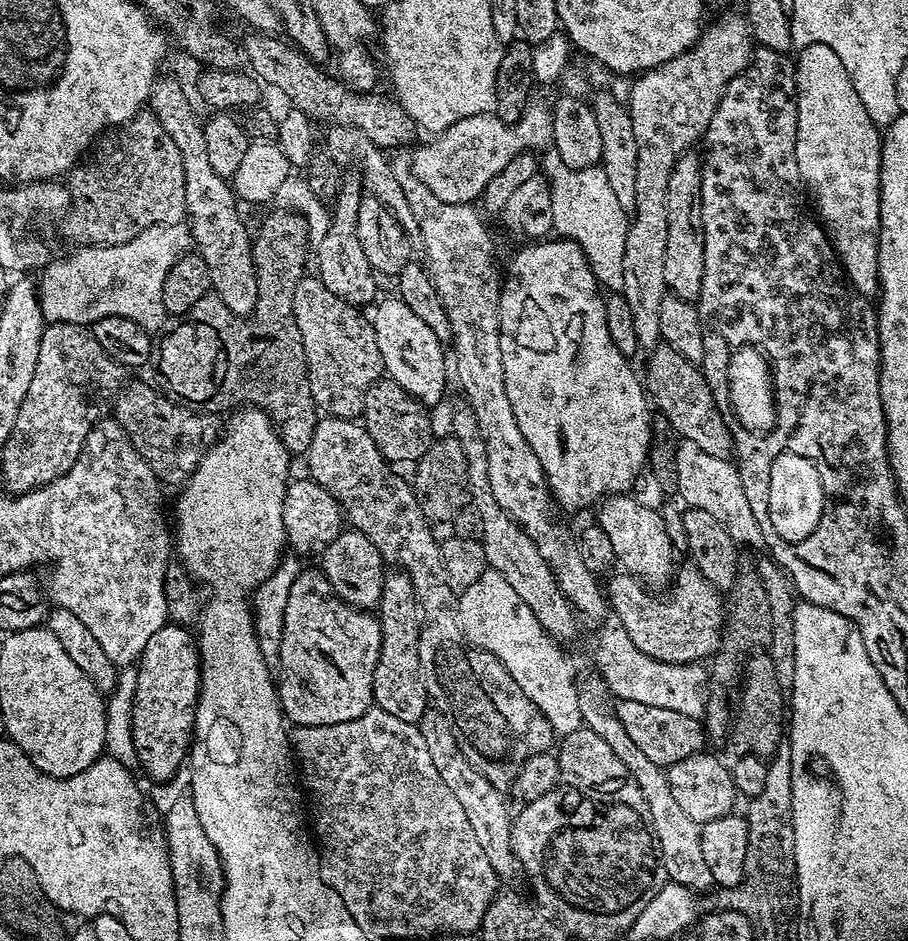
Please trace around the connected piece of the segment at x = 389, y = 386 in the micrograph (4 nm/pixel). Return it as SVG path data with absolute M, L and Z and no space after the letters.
M381 378L374 386L370 386L366 394L362 423L370 434L370 438L374 438L385 460L415 462L422 458L422 454L426 454L426 450L430 450L434 439L432 420L428 417L427 411L429 412L429 409L398 382L389 378Z

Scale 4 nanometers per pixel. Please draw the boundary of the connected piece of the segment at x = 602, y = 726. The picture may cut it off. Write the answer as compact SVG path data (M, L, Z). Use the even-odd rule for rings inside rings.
M600 674L583 677L579 685L578 706L583 727L594 730L598 738L603 738L610 745L610 750L626 762L626 768L634 774L638 786L642 786L642 794L646 794L646 802L650 806L650 818L654 818L654 830L660 843L660 857L666 866L666 874L673 884L681 884L693 890L700 888L712 888L713 880L710 869L706 866L705 856L702 854L702 838L700 837L701 825L690 818L682 806L674 799L674 790L670 788L668 774L665 769L658 767L641 748L630 740L630 734L626 732L626 726L616 716L614 697L607 682Z

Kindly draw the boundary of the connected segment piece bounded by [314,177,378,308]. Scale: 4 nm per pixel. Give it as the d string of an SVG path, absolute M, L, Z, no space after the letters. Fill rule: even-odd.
M348 177L341 183L340 190L332 202L327 233L319 237L318 248L314 250L314 258L318 260L317 273L324 286L329 287L347 304L356 307L371 305L376 299L376 273L363 253L362 242L358 237L358 211L364 197L363 185L359 179ZM376 296L376 297L375 297Z

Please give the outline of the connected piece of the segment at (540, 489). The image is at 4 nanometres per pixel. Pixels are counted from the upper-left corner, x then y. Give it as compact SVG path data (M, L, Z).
M417 187L408 192L408 201L413 205L414 218L418 222L419 239L424 239L424 248L428 251L427 263L430 265L432 281L446 306L446 314L452 327L451 343L456 344L456 376L460 379L460 388L464 391L467 407L478 418L478 426L482 438L486 442L486 460L490 474L490 490L494 490L494 498L506 510L516 524L520 524L526 534L538 546L538 554L546 558L550 570L560 583L565 598L577 613L589 616L598 622L605 619L606 596L602 591L597 577L582 562L580 545L574 532L564 524L556 524L558 505L548 486L548 479L542 470L542 462L538 462L538 454L522 438L522 430L518 430L518 418L514 418L514 406L510 406L510 398L506 398L506 370L502 362L502 338L500 337L500 293L502 291L502 264L496 261L496 244L484 225L485 217L475 212L472 204L447 204L442 202L430 190Z

